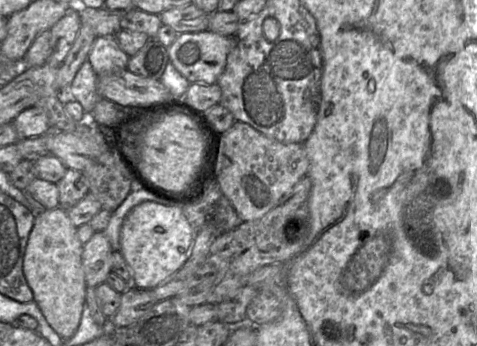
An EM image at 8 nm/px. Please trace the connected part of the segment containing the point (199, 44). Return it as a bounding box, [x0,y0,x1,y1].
[167,30,231,84]

